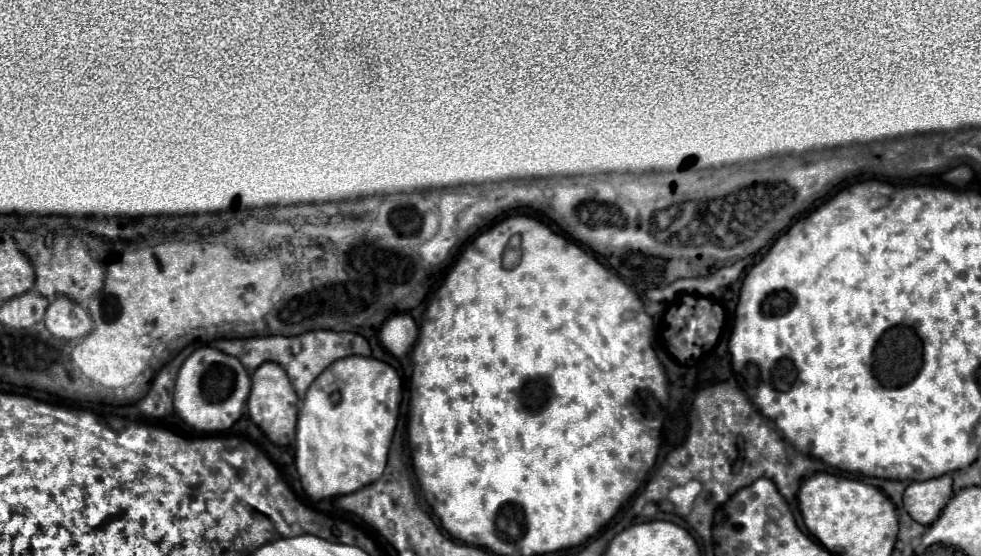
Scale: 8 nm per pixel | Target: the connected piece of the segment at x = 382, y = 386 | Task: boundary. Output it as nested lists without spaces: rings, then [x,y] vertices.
[[[373,357],[337,359],[311,383],[299,409],[295,465],[301,485],[313,501],[353,493],[383,475],[399,401],[397,371]]]

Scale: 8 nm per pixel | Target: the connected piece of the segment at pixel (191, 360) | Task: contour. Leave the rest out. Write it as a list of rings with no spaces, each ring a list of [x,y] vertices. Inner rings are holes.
[[[199,347],[187,357],[187,361],[179,369],[173,407],[175,413],[197,431],[225,431],[241,417],[249,389],[249,373],[237,357],[231,357],[215,347]]]

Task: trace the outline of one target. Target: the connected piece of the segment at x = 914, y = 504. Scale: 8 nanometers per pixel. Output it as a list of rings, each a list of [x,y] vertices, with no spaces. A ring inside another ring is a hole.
[[[941,475],[927,481],[913,481],[903,493],[903,505],[917,523],[931,525],[951,495],[951,477]]]

